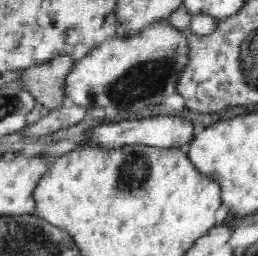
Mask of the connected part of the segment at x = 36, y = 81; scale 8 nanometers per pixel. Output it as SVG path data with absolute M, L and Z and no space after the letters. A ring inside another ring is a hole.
M59 54L38 66L26 68L21 73L29 92L50 110L57 110L65 103L67 78L76 66L77 59L71 54Z

